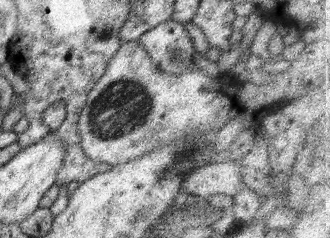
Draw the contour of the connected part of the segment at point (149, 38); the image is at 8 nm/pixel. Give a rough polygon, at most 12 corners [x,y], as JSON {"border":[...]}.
{"border":[[165,21],[138,41],[162,71],[195,63],[185,25]]}

